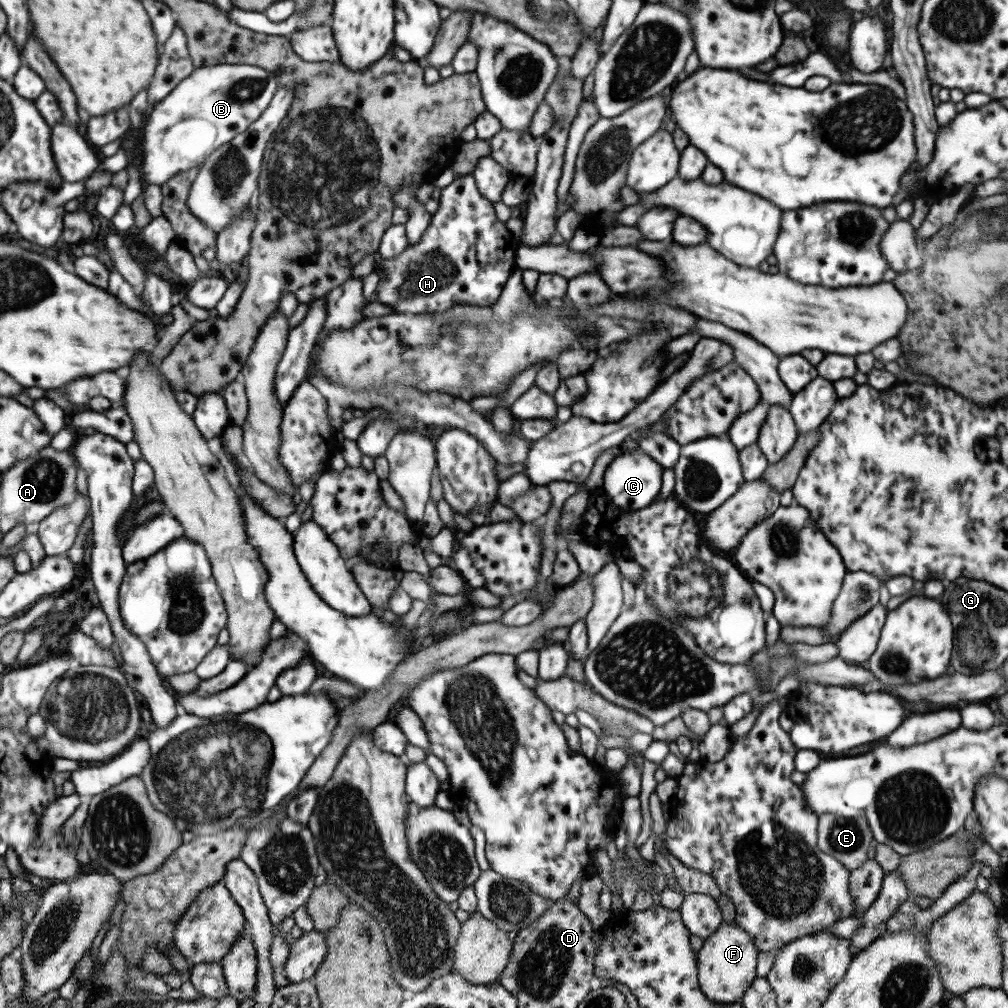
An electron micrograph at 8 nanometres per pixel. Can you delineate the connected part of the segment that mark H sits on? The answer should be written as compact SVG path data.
M471 175L456 176L451 184L436 192L441 195L438 208L431 215L431 222L419 237L419 242L394 258L381 258L373 267L373 272L377 272L381 279L372 299L399 314L441 314L455 304L487 307L501 296L507 277L517 268L514 256L521 244L505 224L497 220L492 203L479 195Z

